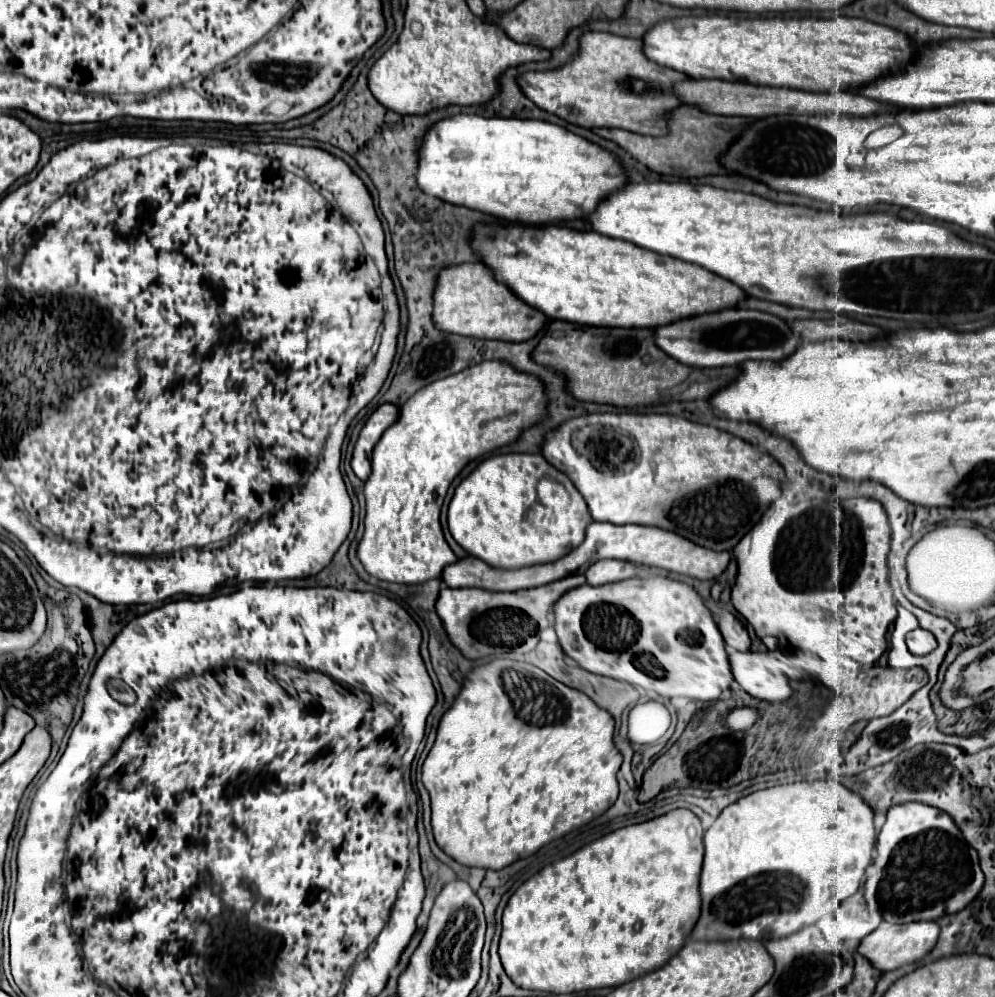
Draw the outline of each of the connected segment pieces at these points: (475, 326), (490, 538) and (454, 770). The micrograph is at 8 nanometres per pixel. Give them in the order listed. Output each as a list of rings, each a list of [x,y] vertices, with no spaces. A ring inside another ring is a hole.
[[[481,262],[445,268],[439,274],[433,298],[433,320],[437,322],[437,328],[461,336],[525,342],[533,338],[549,322],[549,318],[541,310],[525,304],[505,284],[497,282],[493,270]]]
[[[499,454],[483,460],[455,490],[447,514],[449,530],[457,544],[471,556],[495,568],[525,568],[563,558],[585,540],[585,528],[593,522],[587,502],[573,482],[551,466],[541,454]]]
[[[493,660],[483,666],[475,666],[465,678],[461,692],[457,694],[453,706],[445,712],[441,718],[441,724],[437,728],[435,744],[423,764],[423,784],[431,794],[431,826],[437,846],[457,860],[463,866],[471,868],[483,868],[483,870],[501,870],[509,864],[513,864],[519,858],[527,858],[535,854],[541,846],[569,834],[571,830],[589,824],[593,818],[601,816],[619,796],[617,786],[617,772],[623,762],[623,756],[613,744],[613,716],[607,714],[607,710],[601,710],[591,698],[585,698],[579,690],[573,690],[557,680],[553,680],[549,674],[545,674],[541,668],[529,664],[529,662],[515,662],[515,660]]]

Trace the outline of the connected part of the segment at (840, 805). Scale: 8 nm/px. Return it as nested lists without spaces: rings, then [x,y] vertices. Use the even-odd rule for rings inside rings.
[[[837,780],[781,784],[739,798],[705,832],[705,862],[701,872],[703,908],[691,938],[751,938],[769,942],[815,924],[859,890],[863,872],[871,862],[875,840],[871,806]]]

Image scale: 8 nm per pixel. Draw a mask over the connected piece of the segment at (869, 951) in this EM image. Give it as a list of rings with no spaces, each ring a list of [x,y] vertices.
[[[923,920],[921,922],[909,922],[909,924],[889,924],[889,922],[883,922],[877,930],[873,930],[873,934],[869,934],[869,936],[865,936],[861,940],[859,950],[881,972],[889,972],[889,970],[895,970],[899,966],[905,966],[905,964],[921,960],[935,946],[937,934],[939,934],[937,922],[923,922]]]

